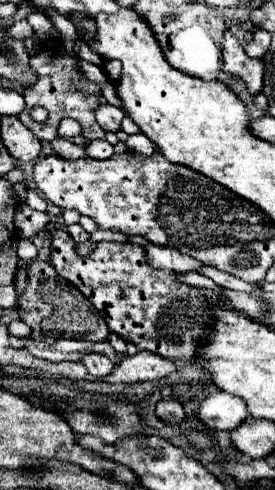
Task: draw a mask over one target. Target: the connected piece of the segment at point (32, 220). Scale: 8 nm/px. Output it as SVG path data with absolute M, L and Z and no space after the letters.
M20 205L16 211L16 229L20 237L32 239L40 229L44 229L48 223L46 211L34 211L28 205Z

